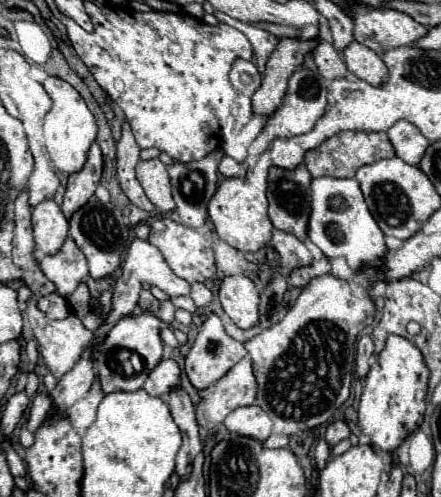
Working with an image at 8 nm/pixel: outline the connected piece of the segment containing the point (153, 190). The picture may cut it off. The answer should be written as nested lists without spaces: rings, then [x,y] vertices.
[[[160,159],[140,161],[136,165],[136,177],[138,177],[146,197],[152,201],[152,205],[156,205],[158,211],[168,213],[174,209],[170,177],[166,173],[166,165]]]

